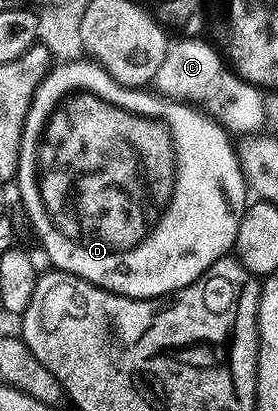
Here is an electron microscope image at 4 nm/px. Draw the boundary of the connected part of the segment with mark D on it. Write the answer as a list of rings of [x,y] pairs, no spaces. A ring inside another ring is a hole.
[[[82,60],[83,62],[63,62],[60,64],[52,65],[48,70],[47,75],[43,78],[43,83],[37,88],[37,92],[33,96],[31,101],[31,107],[27,113],[27,119],[23,125],[23,135],[21,136],[21,148],[19,149],[19,173],[17,175],[17,183],[19,182],[19,198],[27,220],[30,223],[30,229],[33,231],[34,237],[39,238],[38,241],[45,248],[45,252],[49,252],[49,260],[52,267],[55,270],[64,270],[70,274],[76,274],[78,278],[84,278],[86,282],[92,282],[93,285],[99,286],[102,290],[108,290],[114,294],[120,294],[126,298],[161,298],[164,296],[170,296],[175,293],[176,290],[185,288],[189,284],[193,284],[193,280],[197,280],[205,273],[218,258],[226,258],[232,253],[235,245],[235,237],[237,236],[237,228],[241,224],[243,219],[243,213],[247,211],[249,205],[249,191],[247,188],[247,182],[243,179],[243,173],[239,167],[239,156],[236,147],[233,145],[233,138],[227,130],[223,128],[219,123],[212,118],[209,113],[204,112],[202,109],[196,108],[194,105],[188,104],[183,101],[171,101],[167,97],[162,97],[158,93],[150,92],[143,88],[128,88],[123,86],[119,82],[114,82],[103,69],[96,63],[90,60]],[[163,118],[187,118],[187,151],[183,154],[183,170],[179,170],[179,162],[175,159],[175,142],[171,139],[171,130],[167,127],[167,122]]]

